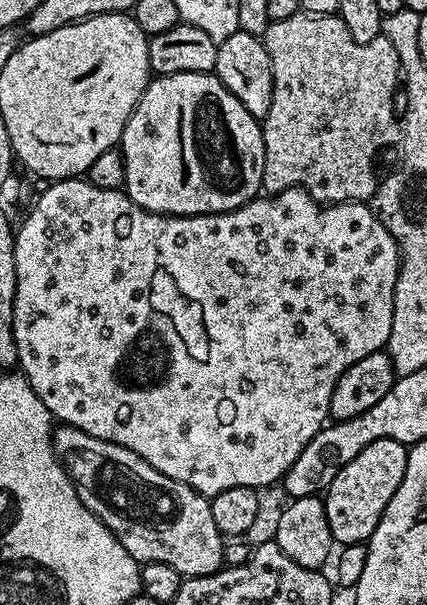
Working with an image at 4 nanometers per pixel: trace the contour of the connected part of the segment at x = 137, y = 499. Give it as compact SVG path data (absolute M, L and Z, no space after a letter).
M57 425L53 428L53 451L57 454L65 472L73 478L77 486L79 501L111 529L111 533L135 557L137 563L163 561L163 565L171 565L183 577L210 575L221 570L225 561L226 540L215 529L215 520L211 518L209 499L200 495L195 489L159 473L143 457L131 453L131 449L123 449L123 445L115 445L111 441L103 441L99 437L91 437L91 433L83 433L74 427Z

